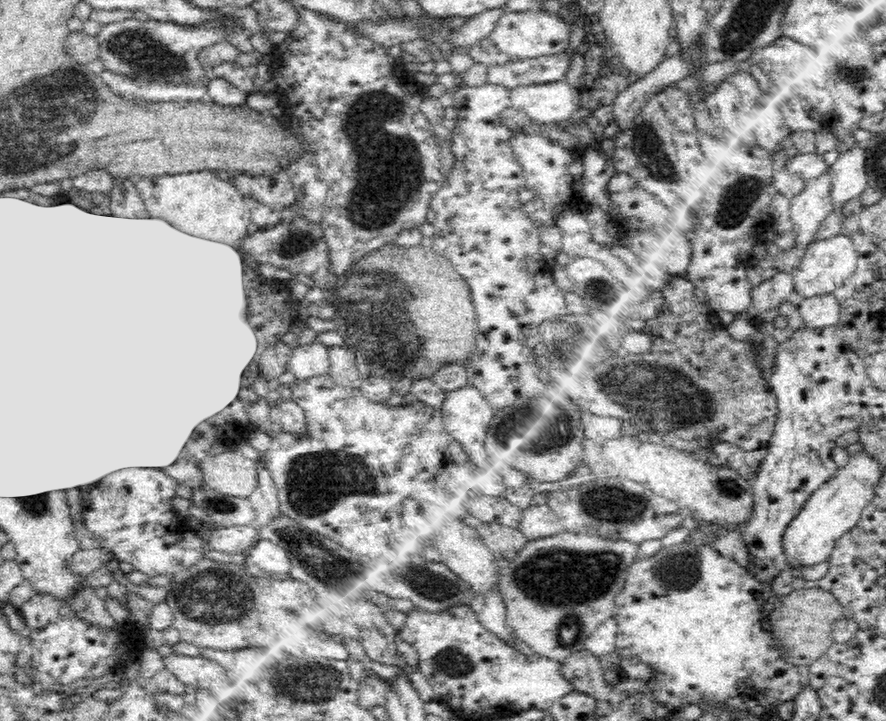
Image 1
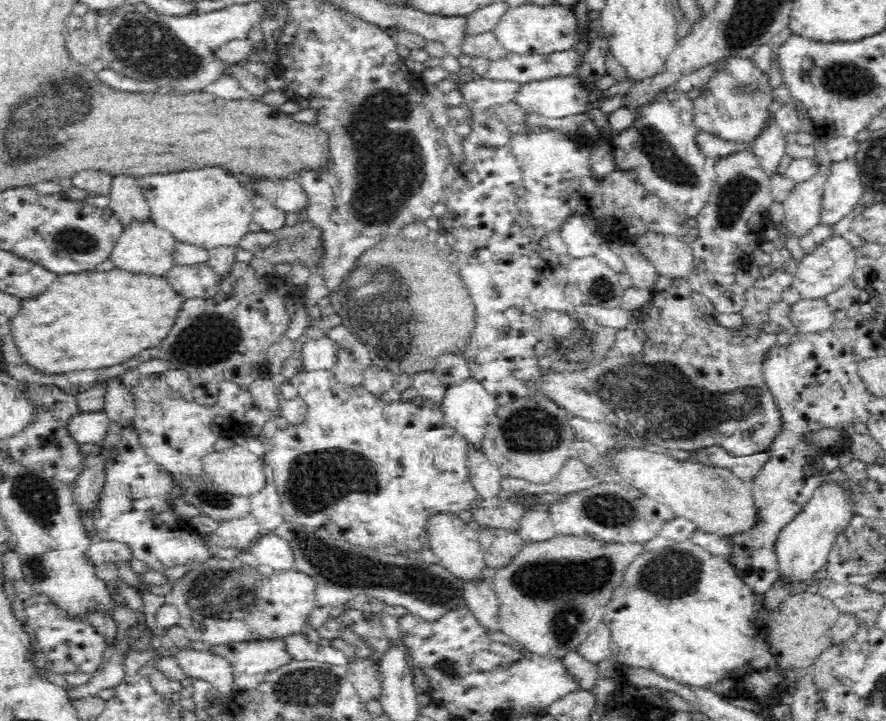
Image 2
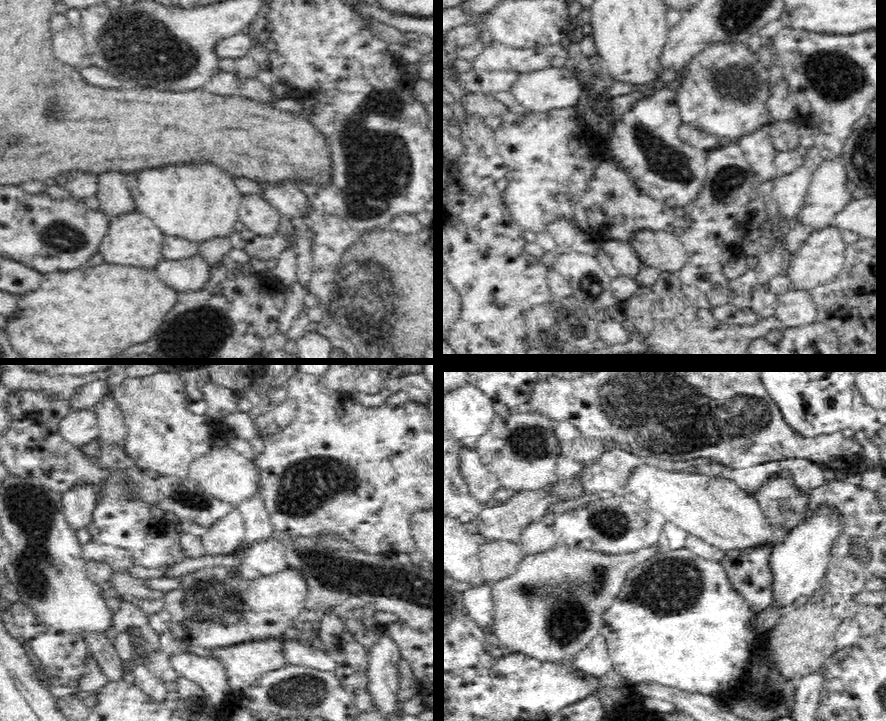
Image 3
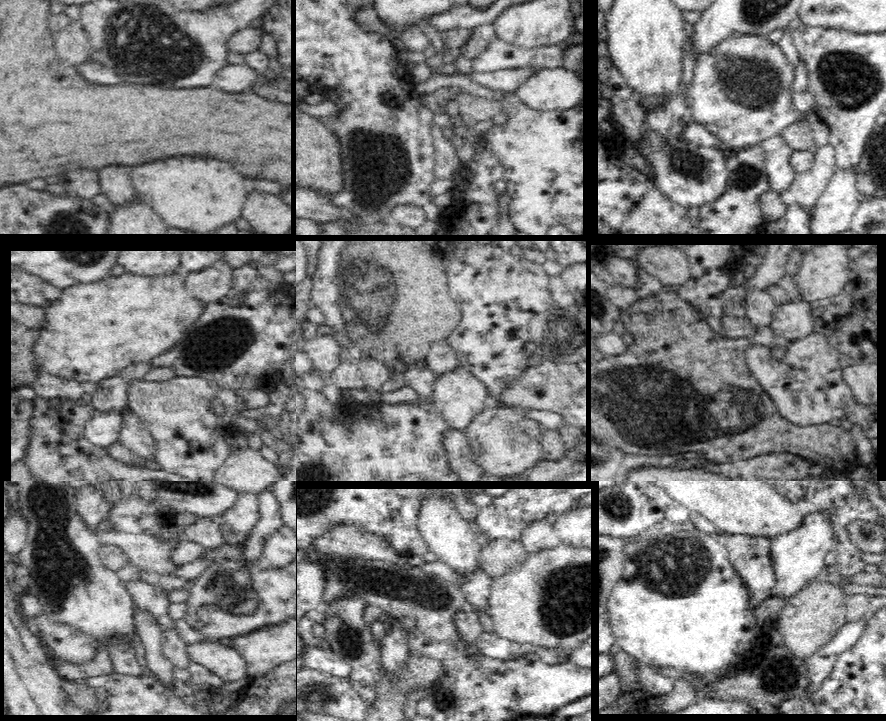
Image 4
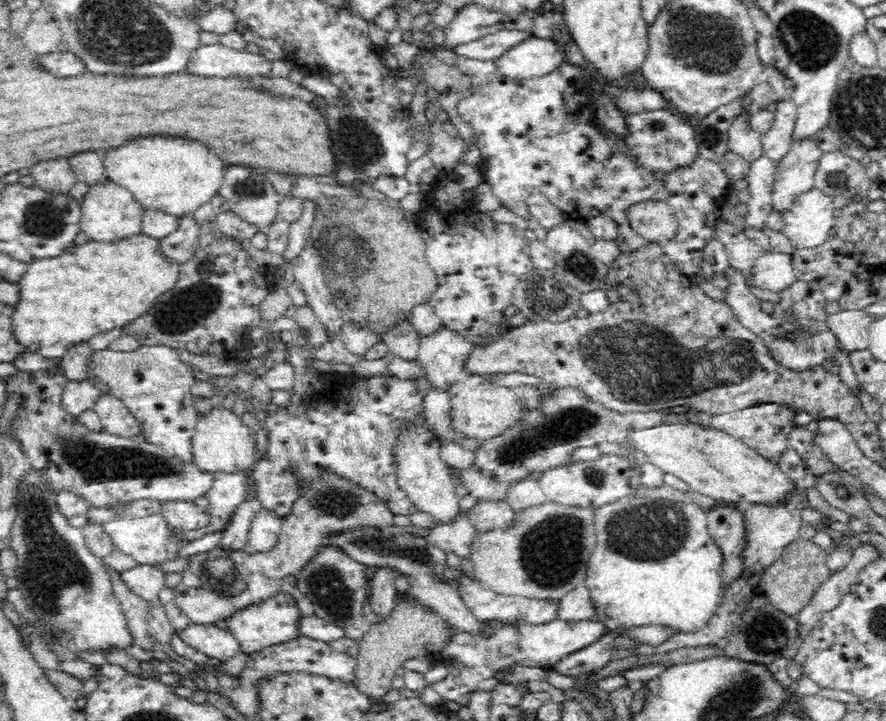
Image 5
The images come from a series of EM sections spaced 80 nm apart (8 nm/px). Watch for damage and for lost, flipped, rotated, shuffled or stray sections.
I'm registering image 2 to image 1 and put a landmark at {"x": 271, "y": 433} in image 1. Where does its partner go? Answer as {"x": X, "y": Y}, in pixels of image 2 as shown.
{"x": 274, "y": 429}

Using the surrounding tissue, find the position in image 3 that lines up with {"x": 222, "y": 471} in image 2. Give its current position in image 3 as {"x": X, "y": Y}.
{"x": 211, "y": 475}

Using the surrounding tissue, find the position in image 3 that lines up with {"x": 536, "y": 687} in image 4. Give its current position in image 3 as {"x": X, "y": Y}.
{"x": 536, "y": 690}

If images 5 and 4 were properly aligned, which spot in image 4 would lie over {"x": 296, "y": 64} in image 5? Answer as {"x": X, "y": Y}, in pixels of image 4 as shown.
{"x": 320, "y": 85}

